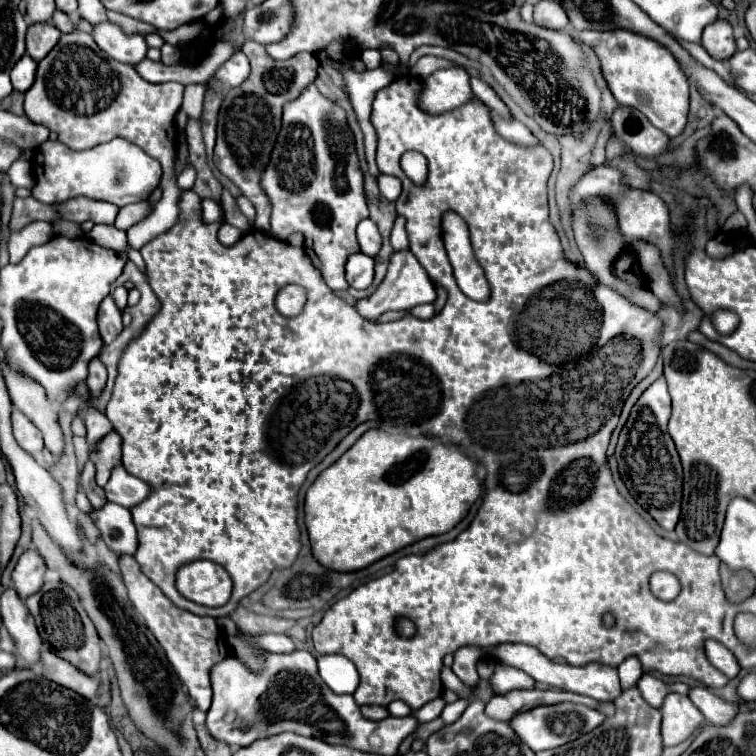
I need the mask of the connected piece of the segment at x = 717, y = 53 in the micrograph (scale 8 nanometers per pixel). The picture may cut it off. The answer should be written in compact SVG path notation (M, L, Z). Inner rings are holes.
M716 19L714 23L710 23L704 29L702 45L714 59L730 59L736 51L732 25L726 19Z

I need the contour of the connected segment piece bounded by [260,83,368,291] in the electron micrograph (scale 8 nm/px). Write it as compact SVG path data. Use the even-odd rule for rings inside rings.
M314 83L284 105L282 129L270 161L262 171L260 185L272 203L272 235L286 241L294 231L302 231L306 235L312 263L322 273L326 285L334 291L348 289L344 265L348 255L360 251L356 225L368 217L364 173L360 169L346 111L324 97ZM310 135L320 137L312 139ZM290 163L312 163L312 171L290 169Z

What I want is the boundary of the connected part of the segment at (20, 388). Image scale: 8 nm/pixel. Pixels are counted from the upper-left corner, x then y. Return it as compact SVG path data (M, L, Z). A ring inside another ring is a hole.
M4 369L4 379L8 385L8 393L14 401L14 407L22 411L42 431L46 449L54 457L60 457L64 451L64 437L58 425L56 407L48 401L44 389L40 389L36 381L20 377L20 373L8 373L8 369Z

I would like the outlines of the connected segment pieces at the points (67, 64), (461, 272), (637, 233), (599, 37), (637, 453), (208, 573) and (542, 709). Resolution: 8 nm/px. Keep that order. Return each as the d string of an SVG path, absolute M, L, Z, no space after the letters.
M82 31L62 35L58 45L38 63L36 81L24 93L26 117L56 131L58 139L74 151L96 147L114 137L124 137L160 161L164 171L160 181L162 197L148 217L128 229L128 243L134 249L140 249L154 237L172 229L180 215L178 203L184 191L176 183L174 159L180 135L174 115L182 105L182 93L182 83L154 85L144 81L132 65L108 57L98 49L92 35Z
M454 213L444 215L444 243L450 257L450 263L454 267L456 281L460 289L476 301L484 301L484 297L490 295L488 281L484 277L484 271L480 263L474 257L468 229L460 217Z
M600 165L594 171L590 171L584 177L580 177L580 181L574 185L574 189L570 193L572 207L578 205L582 199L592 197L592 195L600 195L600 197L606 197L606 199L616 203L616 211L618 211L618 219L620 219L620 229L622 229L622 235L624 235L628 245L630 245L632 239L646 239L646 241L654 243L660 249L660 253L662 253L664 267L668 271L672 271L674 235L672 235L672 229L670 229L670 215L668 215L666 203L656 193L640 191L640 189L630 189L628 185L624 185L622 173L618 169L612 169L610 165Z
M628 29L582 31L578 39L596 51L604 79L620 105L642 111L650 123L668 137L678 137L684 131L688 121L688 77L664 45Z
M664 377L652 383L634 405L626 427L620 431L616 461L622 479L636 501L666 529L672 531L680 517L682 505L682 465L672 437L666 431L670 419L670 395Z
M208 560L192 561L176 573L176 589L190 601L206 607L220 607L230 599L232 579L220 565Z
M558 703L558 705L540 705L540 707L534 707L530 711L518 713L514 719L510 719L510 727L520 737L520 741L524 741L534 753L538 753L538 751L546 751L546 749L566 745L566 743L590 733L592 729L602 725L604 719L606 719L604 713L590 709L586 705Z

